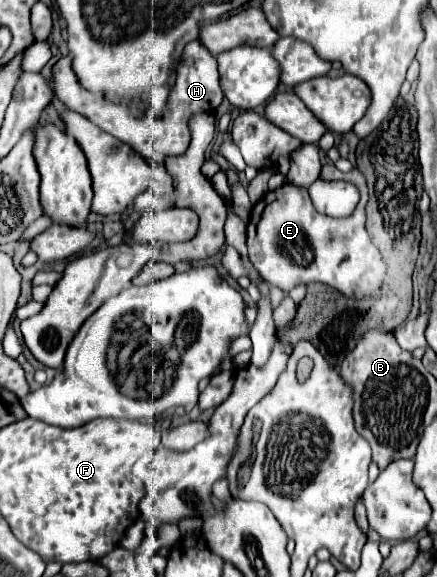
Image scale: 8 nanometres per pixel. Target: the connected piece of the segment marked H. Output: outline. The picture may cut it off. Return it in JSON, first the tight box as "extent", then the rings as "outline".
{"extent":[52,41,224,163],"outline":[[[190,41],[184,47],[182,59],[176,67],[176,83],[168,95],[166,111],[160,119],[153,116],[151,108],[147,108],[142,117],[134,117],[122,105],[114,103],[106,95],[94,95],[92,91],[80,87],[80,81],[76,79],[76,73],[72,71],[70,55],[60,57],[56,61],[56,65],[52,67],[52,91],[54,91],[54,97],[58,97],[58,101],[62,101],[62,105],[66,105],[66,109],[72,109],[72,111],[84,115],[86,119],[96,123],[96,127],[100,127],[102,131],[110,133],[112,137],[120,139],[122,143],[128,143],[144,159],[148,159],[148,163],[164,163],[164,159],[170,155],[182,155],[190,145],[188,121],[196,113],[214,113],[224,99],[224,95],[220,91],[216,59],[210,51],[204,49],[204,45],[200,41]]]}

